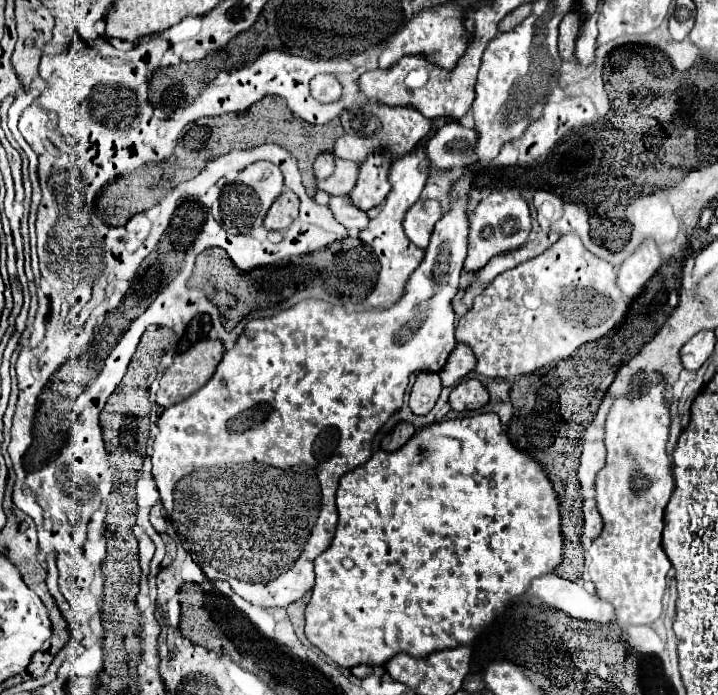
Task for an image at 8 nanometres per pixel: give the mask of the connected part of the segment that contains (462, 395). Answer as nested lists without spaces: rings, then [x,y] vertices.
[[[465,379],[465,381],[461,381],[459,385],[453,387],[453,391],[449,395],[451,409],[455,409],[455,411],[481,409],[487,401],[489,401],[489,393],[483,387],[483,383],[477,381],[477,379]]]

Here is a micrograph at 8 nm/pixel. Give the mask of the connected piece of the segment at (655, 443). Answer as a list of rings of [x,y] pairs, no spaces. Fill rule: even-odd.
[[[651,385],[641,395],[633,399],[617,399],[609,409],[605,421],[605,447],[607,447],[607,463],[597,473],[595,489],[597,489],[597,509],[603,517],[603,533],[585,545],[585,571],[589,579],[595,579],[597,595],[603,601],[609,601],[615,607],[617,623],[621,627],[627,625],[651,625],[661,615],[661,599],[667,587],[667,571],[671,569],[671,561],[661,547],[661,531],[663,531],[663,511],[673,493],[673,461],[665,453],[665,441],[669,431],[669,409],[663,403],[665,385]],[[635,483],[643,483],[643,489],[637,491]]]

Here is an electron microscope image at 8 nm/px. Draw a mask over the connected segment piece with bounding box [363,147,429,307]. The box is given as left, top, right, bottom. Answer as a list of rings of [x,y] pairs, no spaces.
[[[423,147],[407,153],[407,157],[401,157],[399,161],[395,161],[389,169],[389,183],[391,183],[391,191],[385,197],[385,205],[381,209],[381,213],[374,219],[371,219],[368,226],[363,231],[363,242],[373,249],[379,263],[381,263],[381,271],[379,271],[379,279],[375,283],[373,293],[367,297],[367,301],[373,307],[391,307],[395,305],[403,293],[405,293],[405,285],[411,277],[411,273],[421,265],[423,261],[423,249],[419,249],[417,245],[413,245],[405,231],[403,231],[403,217],[407,213],[407,209],[419,199],[425,181],[429,177],[429,165],[427,165],[427,155],[423,153]]]

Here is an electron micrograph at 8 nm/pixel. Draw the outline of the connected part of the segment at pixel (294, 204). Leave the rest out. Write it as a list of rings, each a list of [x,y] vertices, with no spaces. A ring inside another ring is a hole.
[[[283,191],[267,211],[265,229],[269,231],[287,229],[295,221],[297,213],[299,213],[299,197],[295,197],[295,193],[291,191]]]

